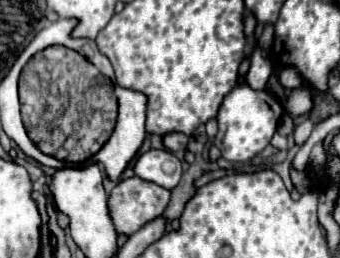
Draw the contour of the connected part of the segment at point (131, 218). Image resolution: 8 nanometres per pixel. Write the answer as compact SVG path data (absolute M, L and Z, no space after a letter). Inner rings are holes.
M139 177L123 179L109 195L109 215L117 233L133 235L149 221L163 215L171 191Z

